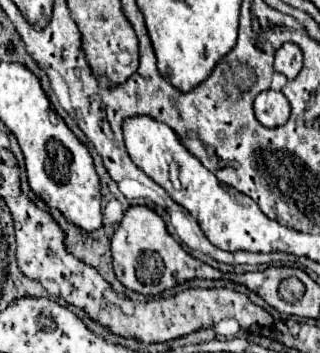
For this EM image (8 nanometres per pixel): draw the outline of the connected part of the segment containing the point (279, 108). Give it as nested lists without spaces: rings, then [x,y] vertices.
[[[266,90],[256,96],[254,112],[262,126],[278,128],[278,126],[286,124],[290,118],[290,104],[282,92]]]

